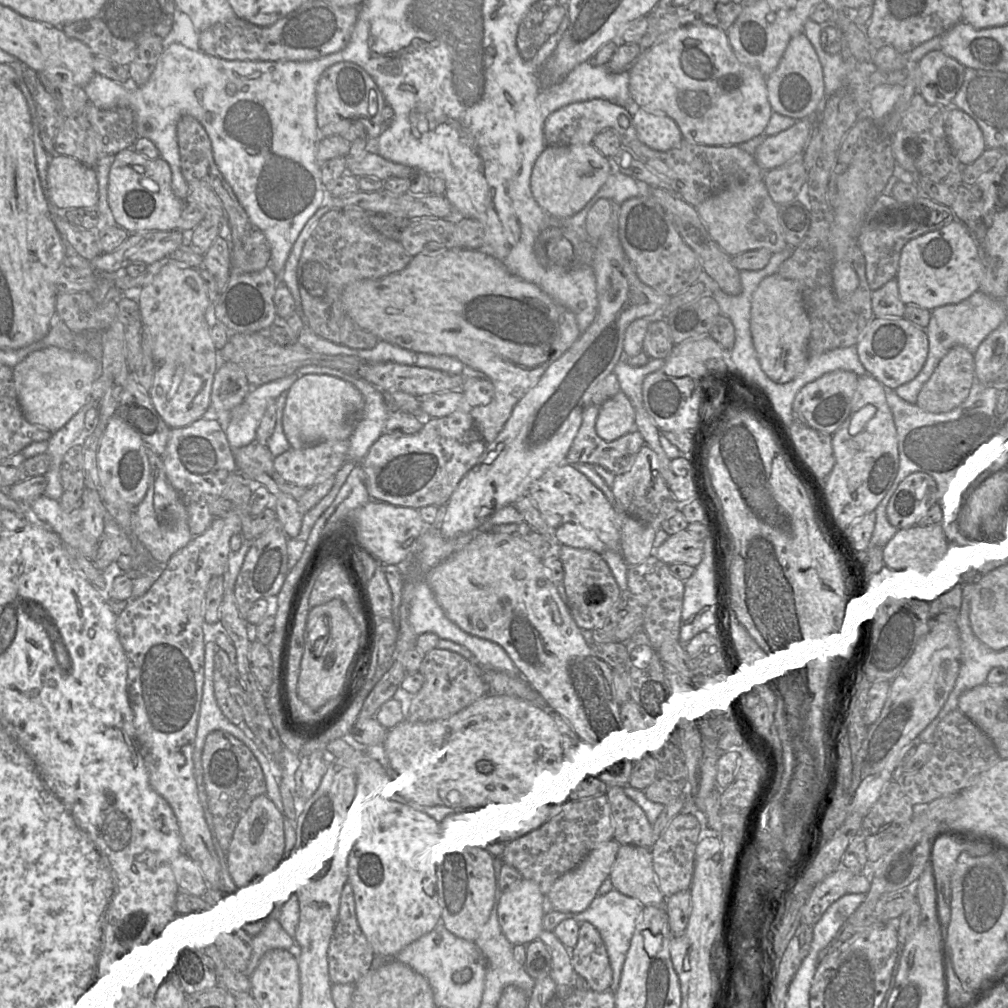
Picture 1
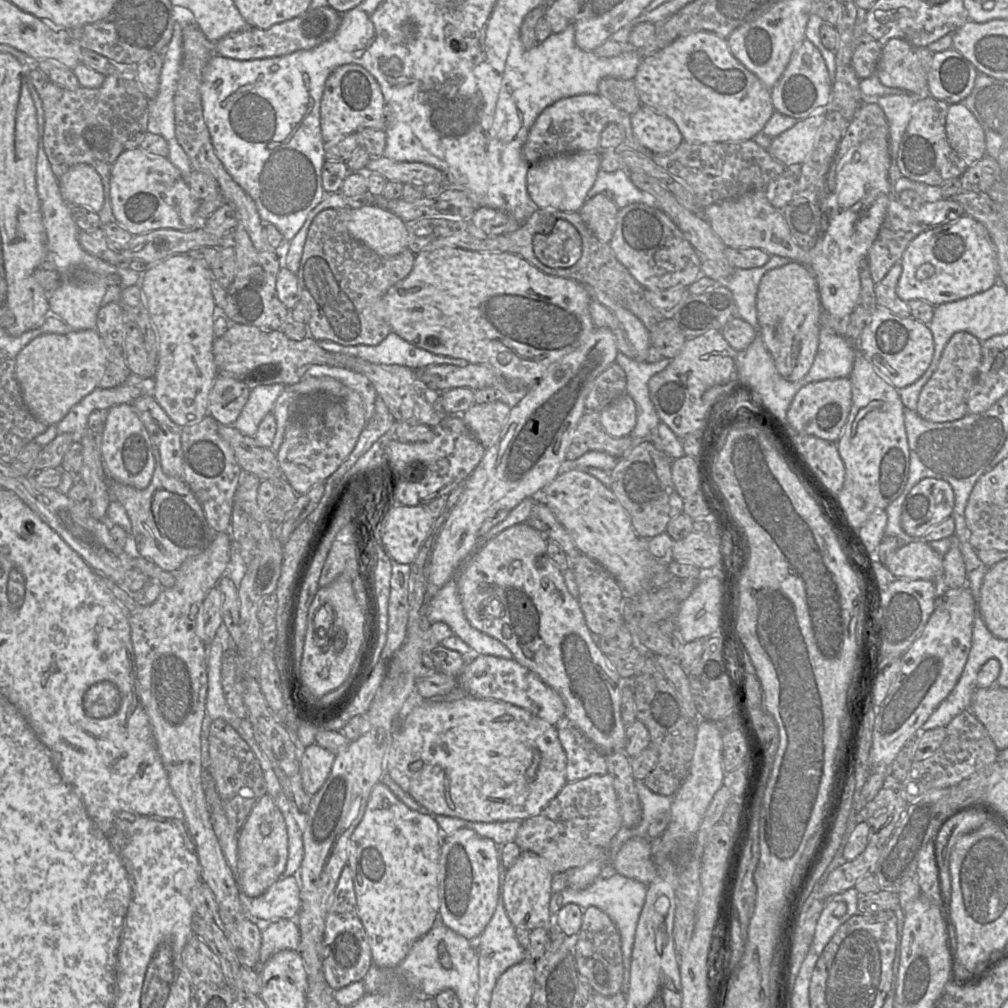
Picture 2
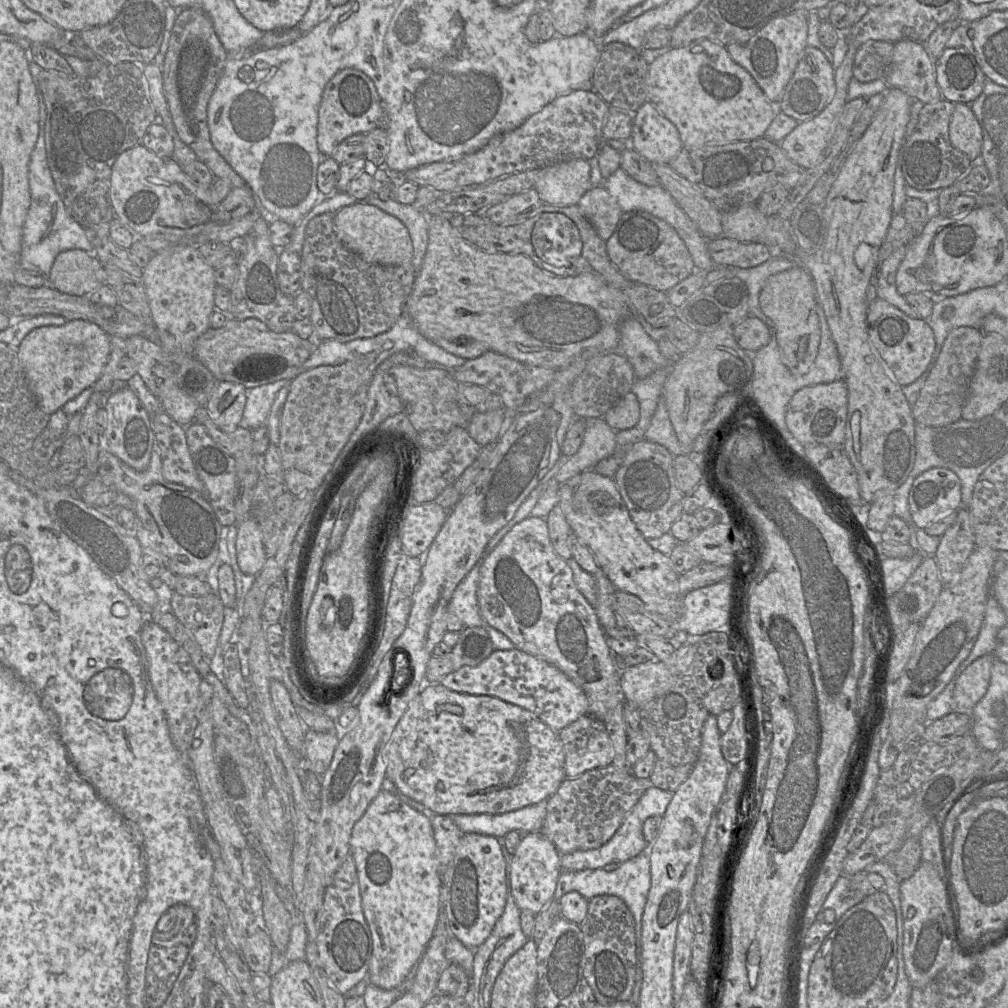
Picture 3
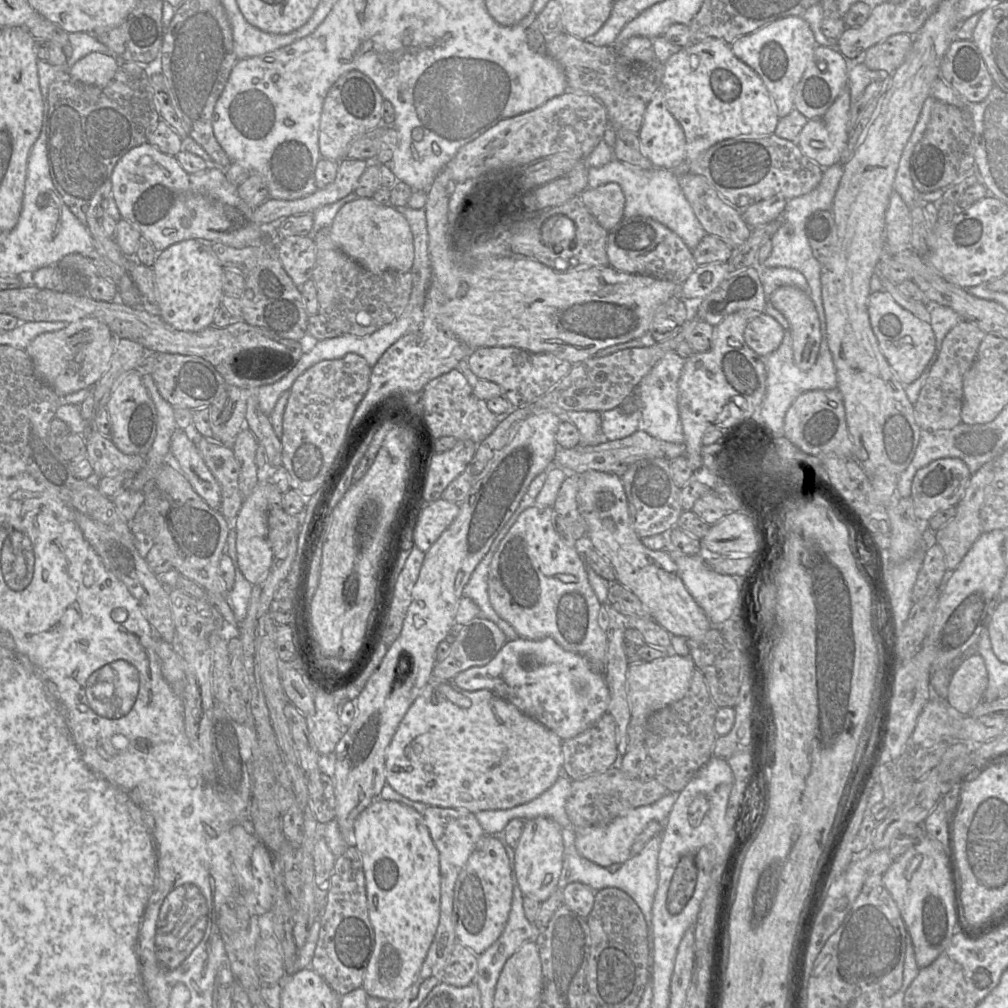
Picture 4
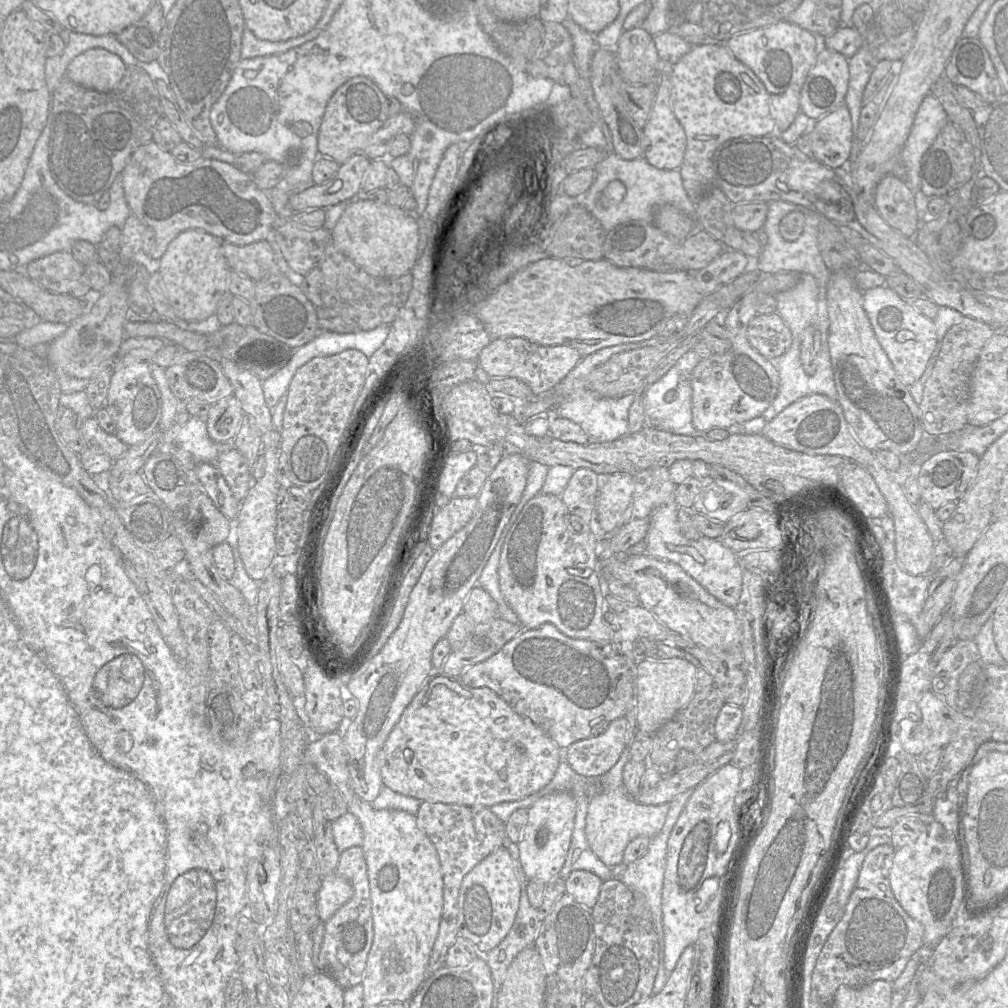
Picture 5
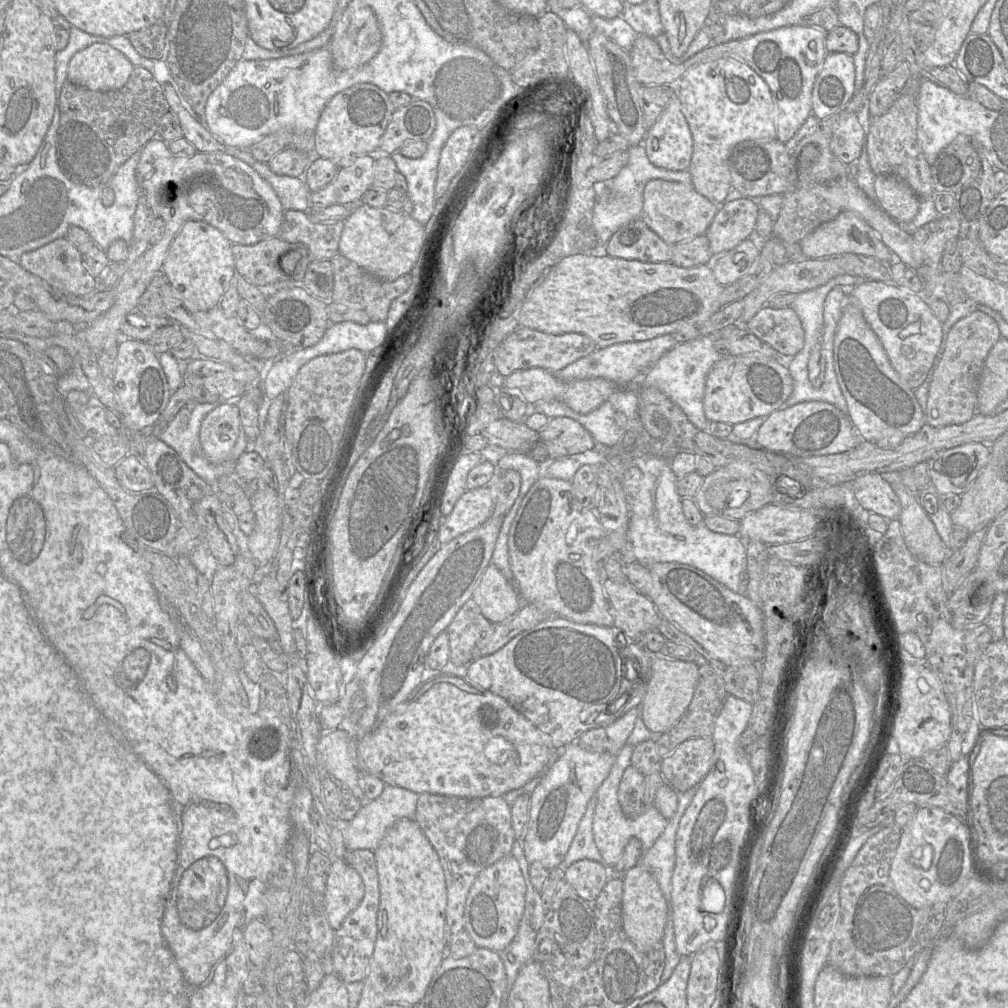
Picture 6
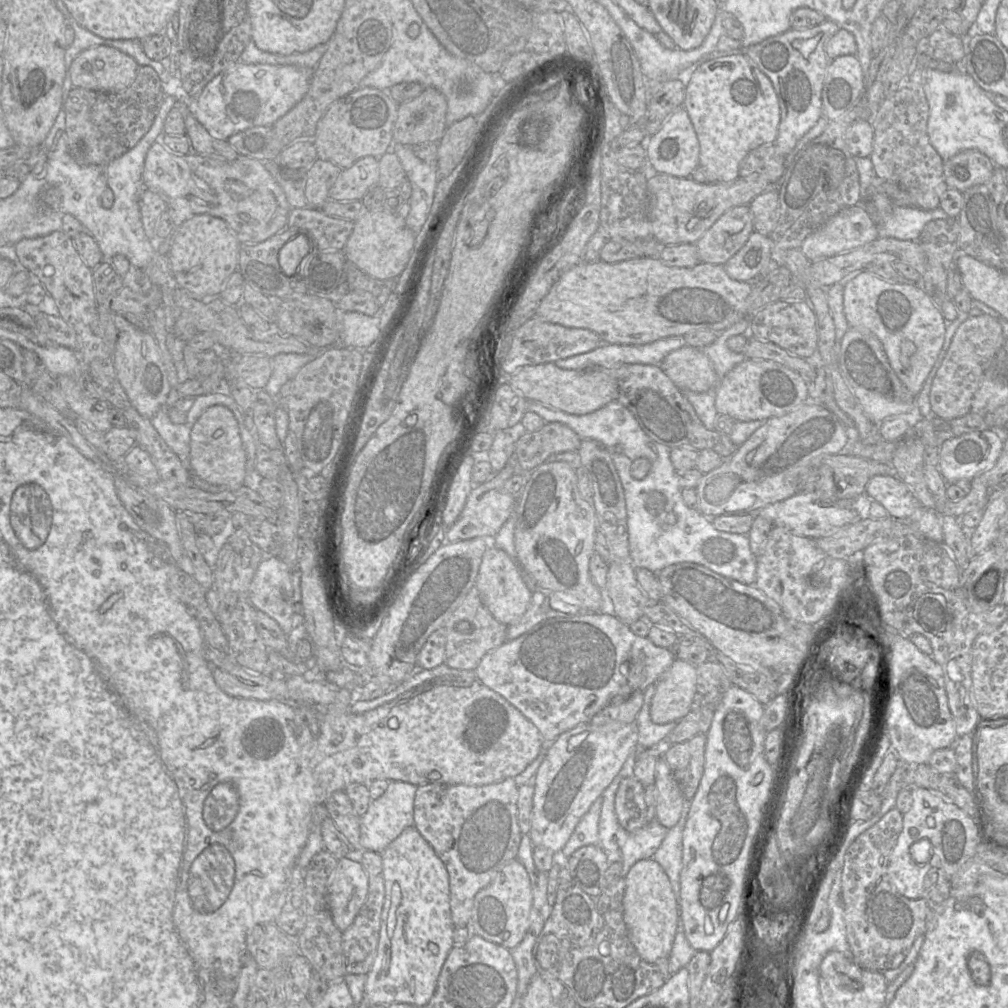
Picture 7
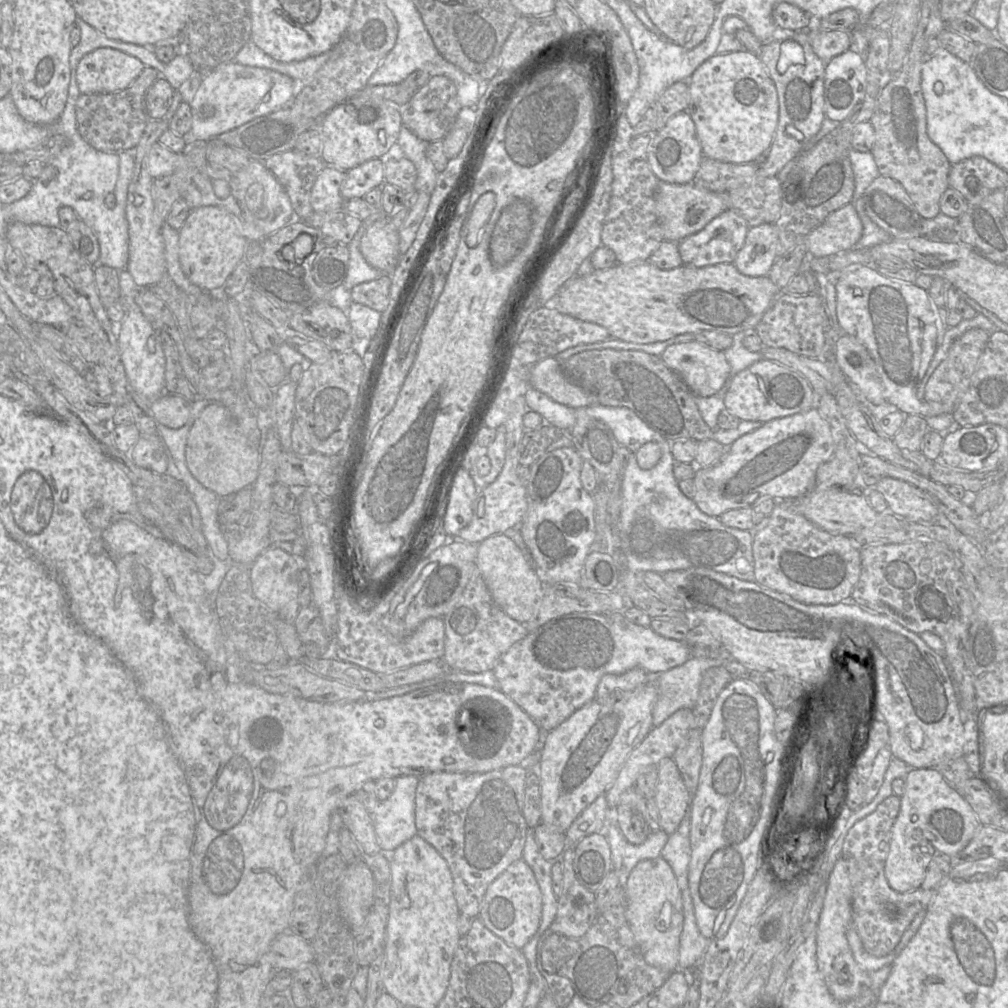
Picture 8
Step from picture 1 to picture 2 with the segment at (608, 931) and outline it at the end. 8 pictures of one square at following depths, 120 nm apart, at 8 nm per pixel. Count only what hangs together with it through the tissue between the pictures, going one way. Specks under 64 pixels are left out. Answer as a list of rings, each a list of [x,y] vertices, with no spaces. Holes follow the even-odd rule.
[[[616,873],[609,878],[602,878],[599,876],[592,884],[584,889],[574,889],[567,886],[559,892],[552,893],[549,902],[549,910],[552,916],[555,916],[564,905],[568,903],[575,903],[583,910],[590,906],[595,906],[611,918],[611,920],[615,923],[621,938],[624,977],[620,992],[622,992],[625,997],[629,991],[631,955],[636,928],[645,903],[647,888],[648,885],[642,882]]]

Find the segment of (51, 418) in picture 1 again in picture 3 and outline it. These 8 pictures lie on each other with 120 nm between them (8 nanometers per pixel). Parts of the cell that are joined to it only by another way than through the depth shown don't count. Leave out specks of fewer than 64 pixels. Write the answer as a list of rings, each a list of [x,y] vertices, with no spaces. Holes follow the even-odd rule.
[[[72,320],[63,326],[34,329],[22,340],[17,354],[36,403],[51,415],[82,391],[93,387],[109,358],[110,336],[92,322]]]

